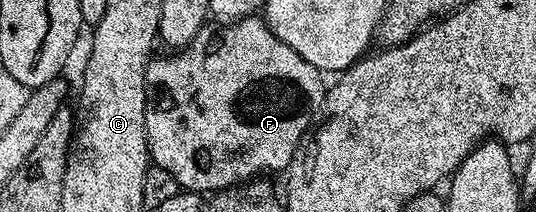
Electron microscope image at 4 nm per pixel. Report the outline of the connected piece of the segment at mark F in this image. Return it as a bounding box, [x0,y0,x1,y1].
[145,16,325,196]

